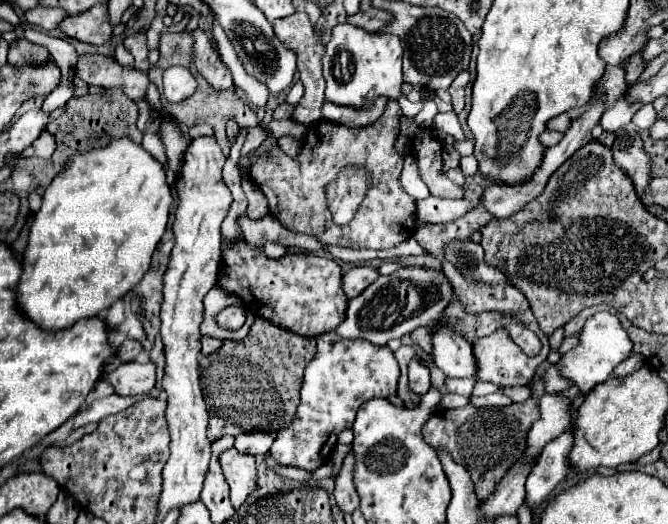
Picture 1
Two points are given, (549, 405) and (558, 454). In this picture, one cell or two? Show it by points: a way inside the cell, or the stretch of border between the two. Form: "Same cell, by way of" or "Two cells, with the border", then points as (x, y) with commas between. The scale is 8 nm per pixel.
Two cells, with the border (535, 463), (537, 463), (537, 459), (540, 457), (540, 452), (542, 452), (544, 446), (554, 440), (554, 438), (557, 438), (572, 424)

